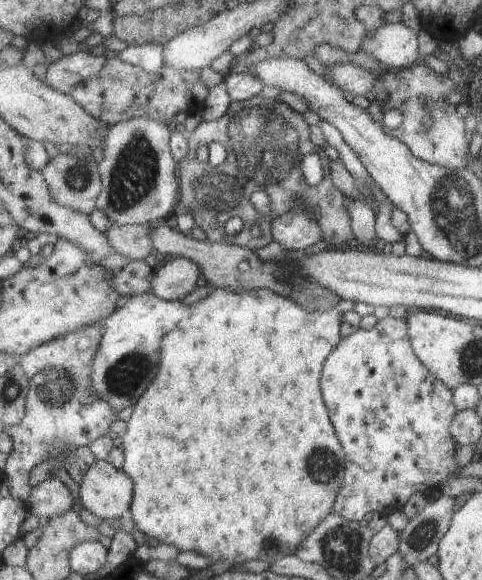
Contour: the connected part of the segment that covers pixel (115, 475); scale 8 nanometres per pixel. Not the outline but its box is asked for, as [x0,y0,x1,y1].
[81,459,136,519]

